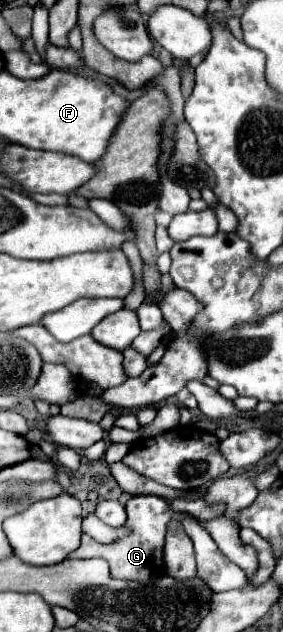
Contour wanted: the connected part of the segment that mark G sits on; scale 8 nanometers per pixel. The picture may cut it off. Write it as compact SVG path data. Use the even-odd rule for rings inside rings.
M132 497L126 503L126 513L128 513L128 521L126 521L126 529L130 531L128 535L112 541L112 543L98 543L94 541L90 535L82 533L82 543L76 551L72 551L68 557L70 559L92 559L92 557L100 557L106 559L110 563L110 575L114 575L116 579L130 579L136 583L152 583L164 567L164 535L166 535L166 525L172 519L182 521L186 515L184 513L176 513L170 509L170 503L164 501L162 497Z

